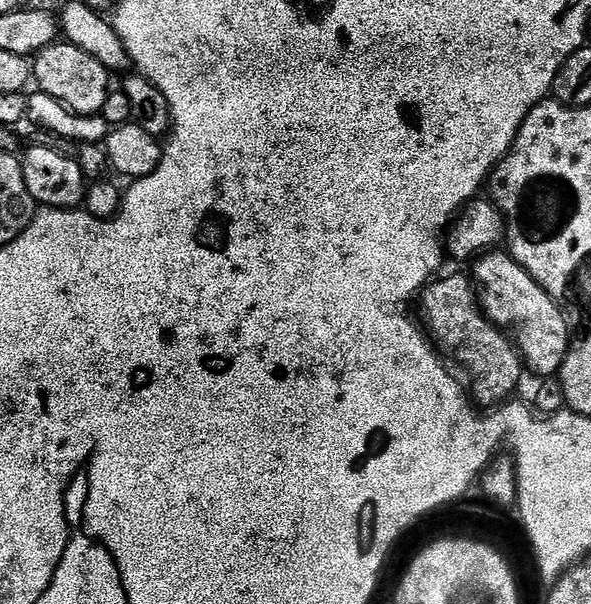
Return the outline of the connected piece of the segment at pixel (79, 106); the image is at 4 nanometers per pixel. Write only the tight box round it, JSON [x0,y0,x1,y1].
[32,43,112,117]

